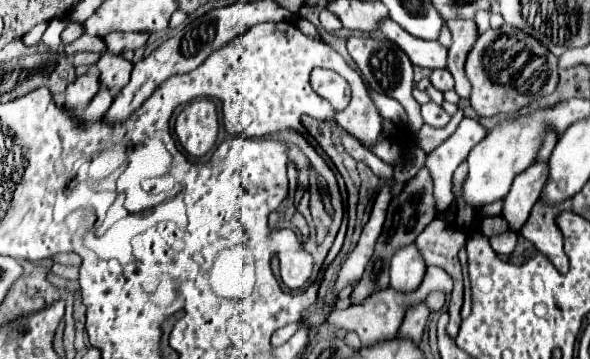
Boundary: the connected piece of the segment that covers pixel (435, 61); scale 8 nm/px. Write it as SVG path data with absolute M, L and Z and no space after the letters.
M390 19L382 21L380 33L390 41L394 41L410 57L412 65L426 67L426 69L446 69L448 51L438 41L420 41L410 33L406 33L404 29L400 29Z

